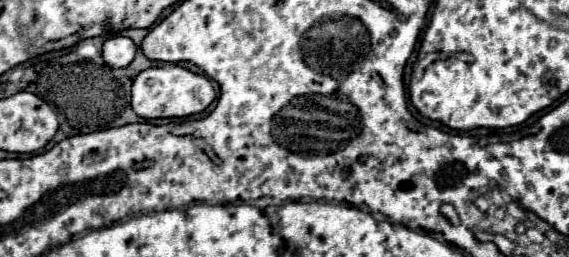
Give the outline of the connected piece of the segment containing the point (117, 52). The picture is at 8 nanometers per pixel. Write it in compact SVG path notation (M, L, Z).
M113 36L105 40L103 44L103 58L111 68L125 68L133 62L137 52L137 46L131 38L125 36Z

